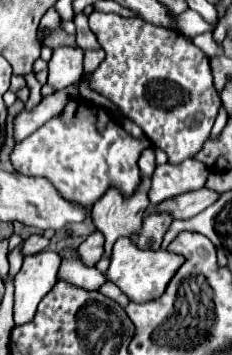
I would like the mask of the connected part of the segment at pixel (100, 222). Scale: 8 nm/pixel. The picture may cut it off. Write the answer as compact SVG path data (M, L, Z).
M141 179L141 185L131 197L121 197L117 189L109 189L91 209L95 229L105 237L105 257L111 257L113 243L119 237L131 237L141 229L143 213L149 207L147 199L149 179Z

